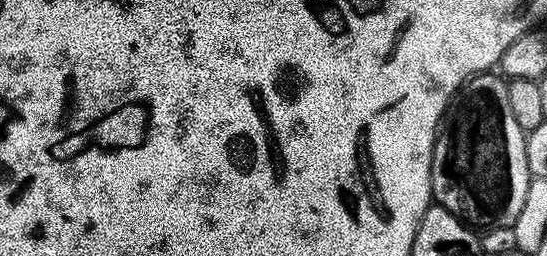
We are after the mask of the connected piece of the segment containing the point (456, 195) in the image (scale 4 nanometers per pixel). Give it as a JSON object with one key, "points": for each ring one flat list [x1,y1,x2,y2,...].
{"points":[[491,70,470,76,451,95,451,101,447,103,443,119,439,122,435,149,431,155,431,194,434,203,476,230,497,226,510,228,517,222,517,214,521,214,521,205,525,203,525,193,529,191,531,179,529,166,525,166,525,134,521,126,517,126,513,110,509,107,507,80]]}

